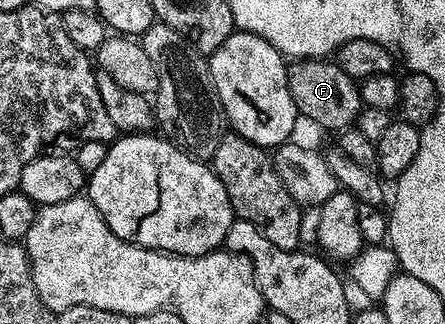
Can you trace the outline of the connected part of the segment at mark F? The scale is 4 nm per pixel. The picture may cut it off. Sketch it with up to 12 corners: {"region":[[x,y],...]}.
{"region":[[295,60],[287,79],[300,115],[350,130],[360,83],[331,60]]}

